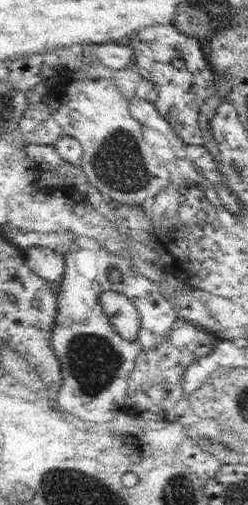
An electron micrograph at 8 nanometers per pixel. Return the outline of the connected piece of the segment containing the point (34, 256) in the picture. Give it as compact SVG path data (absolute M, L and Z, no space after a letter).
M28 244L22 246L25 263L38 277L55 286L64 275L64 254L48 244Z

